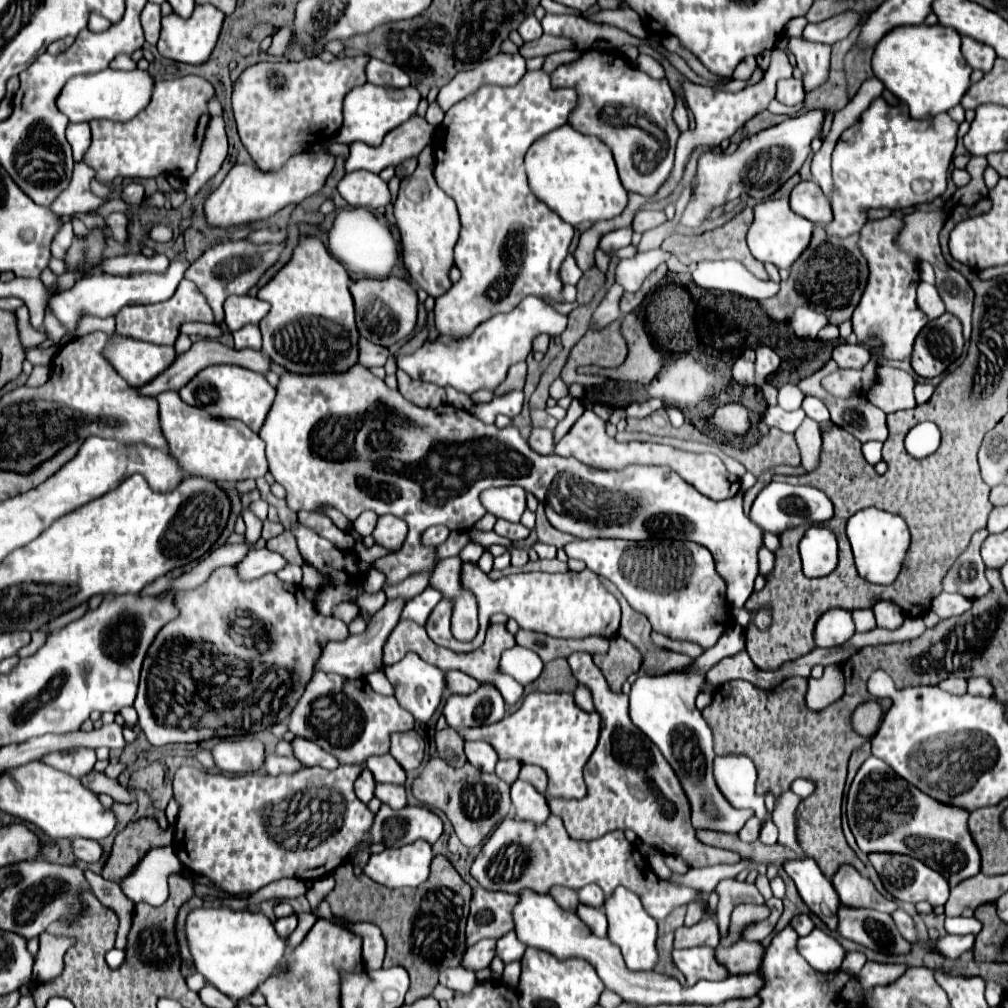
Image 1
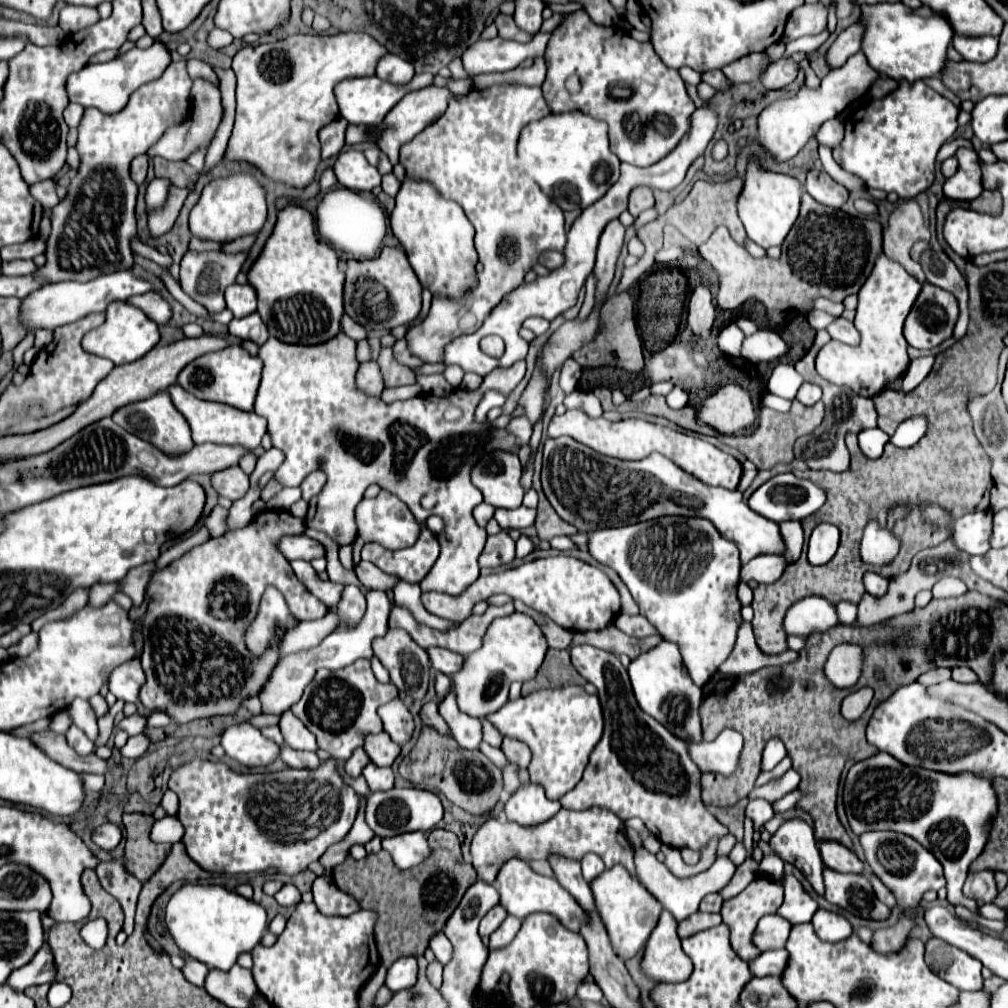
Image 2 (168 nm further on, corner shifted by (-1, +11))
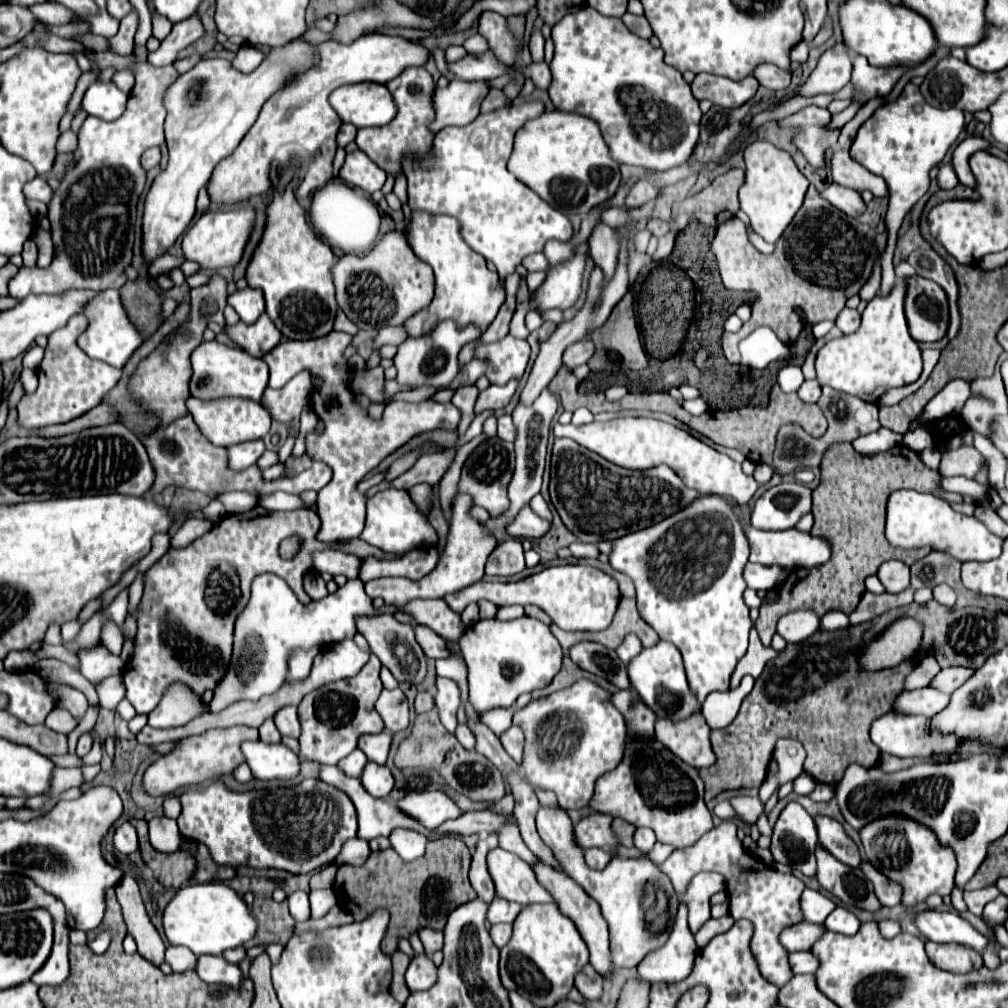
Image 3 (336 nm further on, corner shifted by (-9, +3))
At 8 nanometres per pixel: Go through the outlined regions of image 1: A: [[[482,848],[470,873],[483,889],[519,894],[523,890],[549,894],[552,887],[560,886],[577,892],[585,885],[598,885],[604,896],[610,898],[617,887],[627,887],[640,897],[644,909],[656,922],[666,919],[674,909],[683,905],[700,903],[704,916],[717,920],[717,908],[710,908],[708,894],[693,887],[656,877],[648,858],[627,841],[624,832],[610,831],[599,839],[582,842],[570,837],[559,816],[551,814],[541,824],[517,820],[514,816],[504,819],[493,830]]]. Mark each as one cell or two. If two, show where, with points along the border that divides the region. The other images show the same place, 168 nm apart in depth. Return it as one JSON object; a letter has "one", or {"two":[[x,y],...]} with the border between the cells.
{"A":"one"}

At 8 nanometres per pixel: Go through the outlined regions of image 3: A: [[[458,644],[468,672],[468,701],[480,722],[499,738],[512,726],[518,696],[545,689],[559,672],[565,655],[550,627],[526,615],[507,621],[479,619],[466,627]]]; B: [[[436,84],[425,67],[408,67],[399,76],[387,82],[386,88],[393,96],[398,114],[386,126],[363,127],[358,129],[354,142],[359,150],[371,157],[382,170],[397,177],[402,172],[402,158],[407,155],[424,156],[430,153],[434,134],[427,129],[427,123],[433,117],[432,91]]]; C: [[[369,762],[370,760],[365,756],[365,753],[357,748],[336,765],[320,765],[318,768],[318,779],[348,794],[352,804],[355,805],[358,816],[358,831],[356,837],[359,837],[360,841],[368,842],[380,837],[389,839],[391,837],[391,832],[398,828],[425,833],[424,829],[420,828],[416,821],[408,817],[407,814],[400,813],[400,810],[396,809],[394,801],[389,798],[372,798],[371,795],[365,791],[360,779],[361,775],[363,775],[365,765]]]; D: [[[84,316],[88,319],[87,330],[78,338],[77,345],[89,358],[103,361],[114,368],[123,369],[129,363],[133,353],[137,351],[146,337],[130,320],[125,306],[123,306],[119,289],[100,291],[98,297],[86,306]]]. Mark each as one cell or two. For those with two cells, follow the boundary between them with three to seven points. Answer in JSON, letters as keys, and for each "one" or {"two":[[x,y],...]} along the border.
{"A":{"two":[[513,708],[495,707],[484,711],[479,716]]},"B":"one","C":{"two":[[335,765],[348,775],[360,778]]},"D":"one"}

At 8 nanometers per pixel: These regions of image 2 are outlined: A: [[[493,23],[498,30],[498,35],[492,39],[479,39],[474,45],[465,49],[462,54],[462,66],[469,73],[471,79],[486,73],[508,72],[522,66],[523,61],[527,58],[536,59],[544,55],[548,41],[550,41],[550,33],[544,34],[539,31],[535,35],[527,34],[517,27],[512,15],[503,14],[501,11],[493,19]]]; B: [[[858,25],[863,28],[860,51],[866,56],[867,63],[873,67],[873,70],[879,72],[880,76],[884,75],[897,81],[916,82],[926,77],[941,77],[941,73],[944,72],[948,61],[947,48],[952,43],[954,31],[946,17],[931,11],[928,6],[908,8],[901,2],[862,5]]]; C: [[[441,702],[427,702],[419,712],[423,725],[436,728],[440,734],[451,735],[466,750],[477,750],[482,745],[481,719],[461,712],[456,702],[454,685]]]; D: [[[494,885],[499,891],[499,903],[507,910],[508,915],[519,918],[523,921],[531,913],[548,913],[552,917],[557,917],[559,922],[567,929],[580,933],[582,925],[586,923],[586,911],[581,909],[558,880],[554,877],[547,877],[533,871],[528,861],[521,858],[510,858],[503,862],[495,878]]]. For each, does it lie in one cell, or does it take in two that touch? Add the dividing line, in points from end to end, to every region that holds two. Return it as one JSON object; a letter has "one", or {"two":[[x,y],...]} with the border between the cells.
{"A":{"two":[[497,35],[519,42],[528,41],[532,35]]},"B":"one","C":{"two":[[438,703],[438,713],[448,727],[450,734]]},"D":"one"}

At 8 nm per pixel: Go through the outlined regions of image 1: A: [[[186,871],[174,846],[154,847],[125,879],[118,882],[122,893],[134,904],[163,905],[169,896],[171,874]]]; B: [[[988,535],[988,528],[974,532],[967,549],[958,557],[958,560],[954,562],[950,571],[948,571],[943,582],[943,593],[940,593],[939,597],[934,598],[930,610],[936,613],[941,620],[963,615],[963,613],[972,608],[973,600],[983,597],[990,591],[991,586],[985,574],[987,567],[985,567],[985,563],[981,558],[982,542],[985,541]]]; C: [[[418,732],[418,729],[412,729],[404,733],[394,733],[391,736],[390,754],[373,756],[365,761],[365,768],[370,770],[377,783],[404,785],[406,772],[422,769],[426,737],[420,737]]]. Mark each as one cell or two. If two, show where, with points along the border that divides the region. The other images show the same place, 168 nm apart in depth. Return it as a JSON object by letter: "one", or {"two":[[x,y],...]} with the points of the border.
{"A":"one","B":{"two":[[943,592],[955,592],[972,600]]},"C":{"two":[[388,754],[397,763],[405,772]]}}

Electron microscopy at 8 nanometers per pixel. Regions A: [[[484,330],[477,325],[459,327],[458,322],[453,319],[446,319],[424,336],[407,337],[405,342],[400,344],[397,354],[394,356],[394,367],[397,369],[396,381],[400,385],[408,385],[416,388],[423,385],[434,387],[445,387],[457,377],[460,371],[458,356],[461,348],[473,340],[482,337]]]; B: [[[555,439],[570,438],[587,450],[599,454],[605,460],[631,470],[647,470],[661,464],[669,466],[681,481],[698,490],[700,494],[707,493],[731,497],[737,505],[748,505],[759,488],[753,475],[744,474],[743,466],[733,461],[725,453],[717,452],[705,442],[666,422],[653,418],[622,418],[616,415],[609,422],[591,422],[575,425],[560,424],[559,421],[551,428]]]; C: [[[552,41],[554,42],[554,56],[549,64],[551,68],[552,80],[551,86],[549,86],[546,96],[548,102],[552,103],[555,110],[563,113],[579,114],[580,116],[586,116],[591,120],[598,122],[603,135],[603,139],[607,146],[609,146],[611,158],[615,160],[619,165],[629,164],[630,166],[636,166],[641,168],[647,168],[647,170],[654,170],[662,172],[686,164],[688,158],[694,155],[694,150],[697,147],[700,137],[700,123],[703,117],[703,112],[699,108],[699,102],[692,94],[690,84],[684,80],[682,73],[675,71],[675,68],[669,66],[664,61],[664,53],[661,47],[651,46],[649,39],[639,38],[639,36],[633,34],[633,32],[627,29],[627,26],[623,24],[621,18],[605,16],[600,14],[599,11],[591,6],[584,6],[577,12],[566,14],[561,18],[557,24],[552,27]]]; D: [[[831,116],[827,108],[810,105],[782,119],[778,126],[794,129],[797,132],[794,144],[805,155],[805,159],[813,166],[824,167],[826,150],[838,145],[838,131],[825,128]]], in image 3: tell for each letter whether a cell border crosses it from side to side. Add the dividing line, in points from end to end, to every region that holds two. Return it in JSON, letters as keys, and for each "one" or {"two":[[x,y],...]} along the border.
{"A":"one","B":"one","C":"one","D":"one"}

